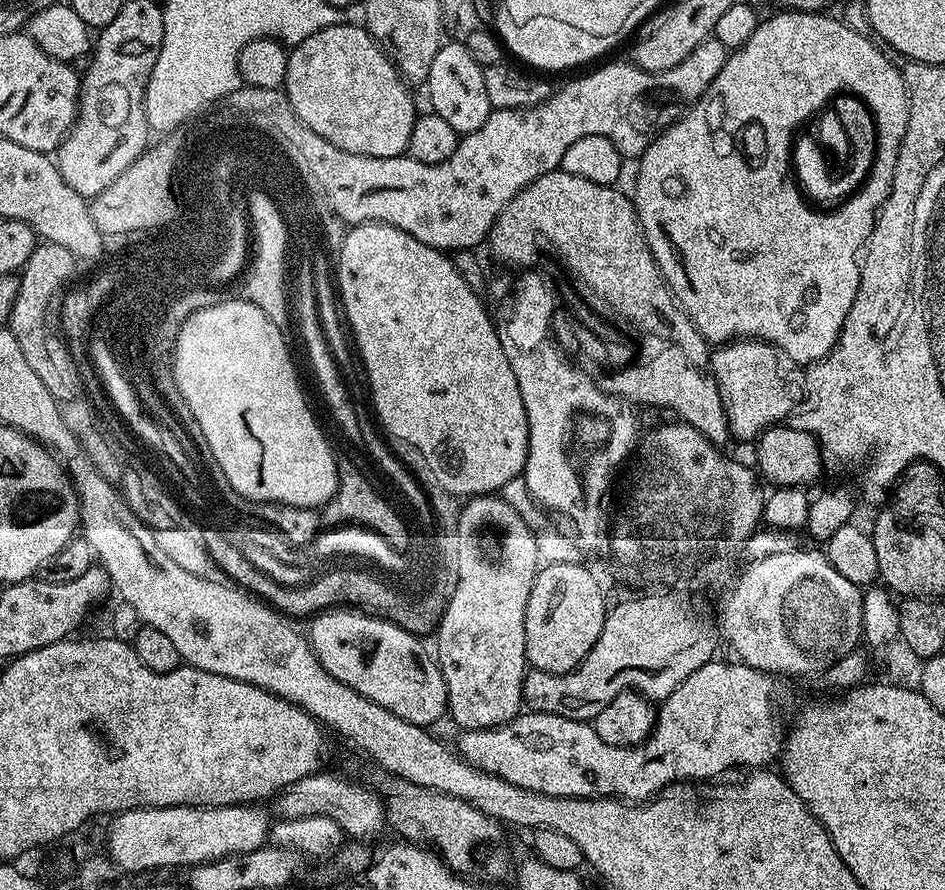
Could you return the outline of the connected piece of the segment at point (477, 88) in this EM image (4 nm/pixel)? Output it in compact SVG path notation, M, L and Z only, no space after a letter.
M441 43L438 54L434 54L434 63L430 65L430 74L426 81L428 100L431 111L437 112L450 126L454 126L457 134L467 134L478 130L482 122L492 113L490 98L486 98L486 78L484 69L470 54L467 43Z

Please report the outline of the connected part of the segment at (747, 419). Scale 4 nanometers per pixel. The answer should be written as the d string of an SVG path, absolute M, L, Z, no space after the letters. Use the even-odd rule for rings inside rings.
M737 338L719 345L711 353L710 359L712 377L716 380L716 387L720 390L720 397L726 410L728 430L735 439L737 436L738 439L749 442L759 440L765 430L787 421L784 419L792 411L795 413L805 399L805 373L795 360L785 356L773 344L751 338Z

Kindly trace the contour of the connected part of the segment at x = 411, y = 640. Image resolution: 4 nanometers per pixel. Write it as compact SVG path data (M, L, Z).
M324 610L311 621L312 629L306 632L312 646L312 653L318 662L338 680L362 694L362 698L370 698L378 706L386 706L390 714L398 714L411 724L432 726L435 720L445 719L448 706L448 695L440 666L424 649L425 641L419 636L402 630L398 625L379 616L365 614L360 610Z

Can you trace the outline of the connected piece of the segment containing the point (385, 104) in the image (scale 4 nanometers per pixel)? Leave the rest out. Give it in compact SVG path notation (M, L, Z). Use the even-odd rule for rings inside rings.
M335 24L326 30L318 30L318 34L310 34L301 44L295 45L288 53L282 90L288 95L298 119L310 126L314 134L322 134L326 142L338 146L338 150L370 158L403 156L408 151L410 130L414 130L418 109L408 93L409 85L392 65L392 59L380 49L367 28L356 24Z

